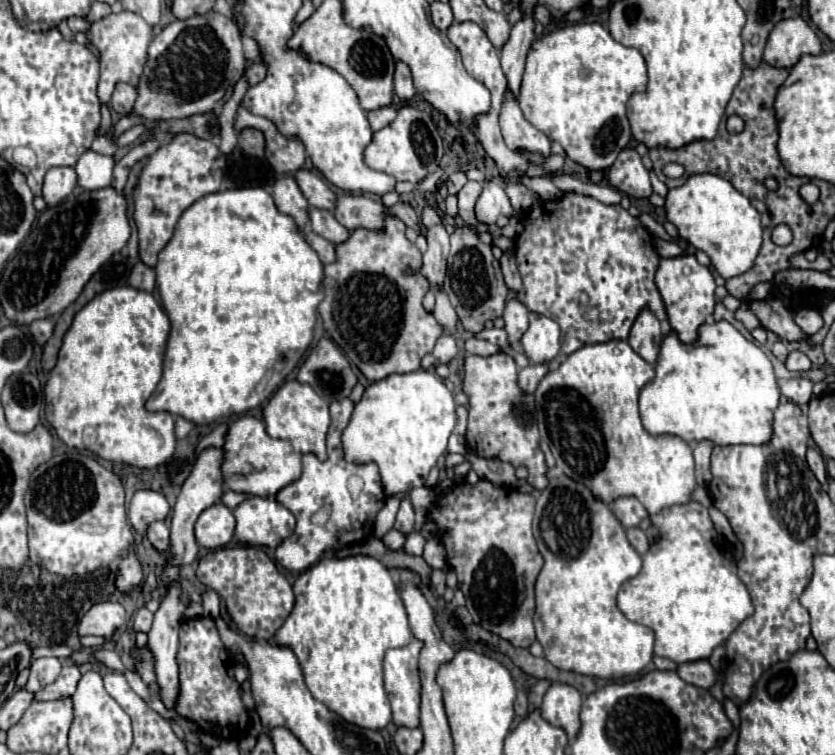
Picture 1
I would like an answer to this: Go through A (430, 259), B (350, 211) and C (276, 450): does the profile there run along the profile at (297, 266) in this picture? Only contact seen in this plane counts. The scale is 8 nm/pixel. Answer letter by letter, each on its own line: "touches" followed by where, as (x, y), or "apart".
A: apart
B: apart
C: touches (238, 415)

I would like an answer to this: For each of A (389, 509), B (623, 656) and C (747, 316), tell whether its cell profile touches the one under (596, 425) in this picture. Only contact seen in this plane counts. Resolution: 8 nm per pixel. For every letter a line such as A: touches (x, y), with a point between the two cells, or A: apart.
A: apart
B: touches (585, 485)
C: apart

